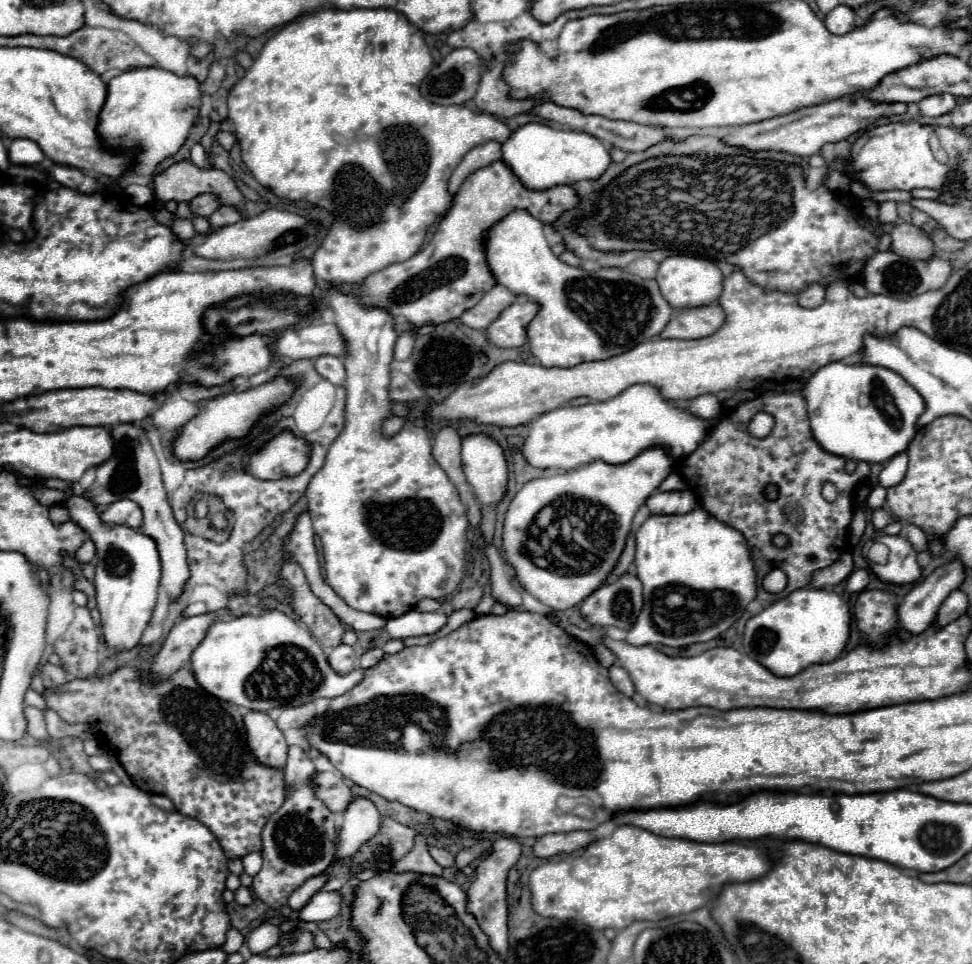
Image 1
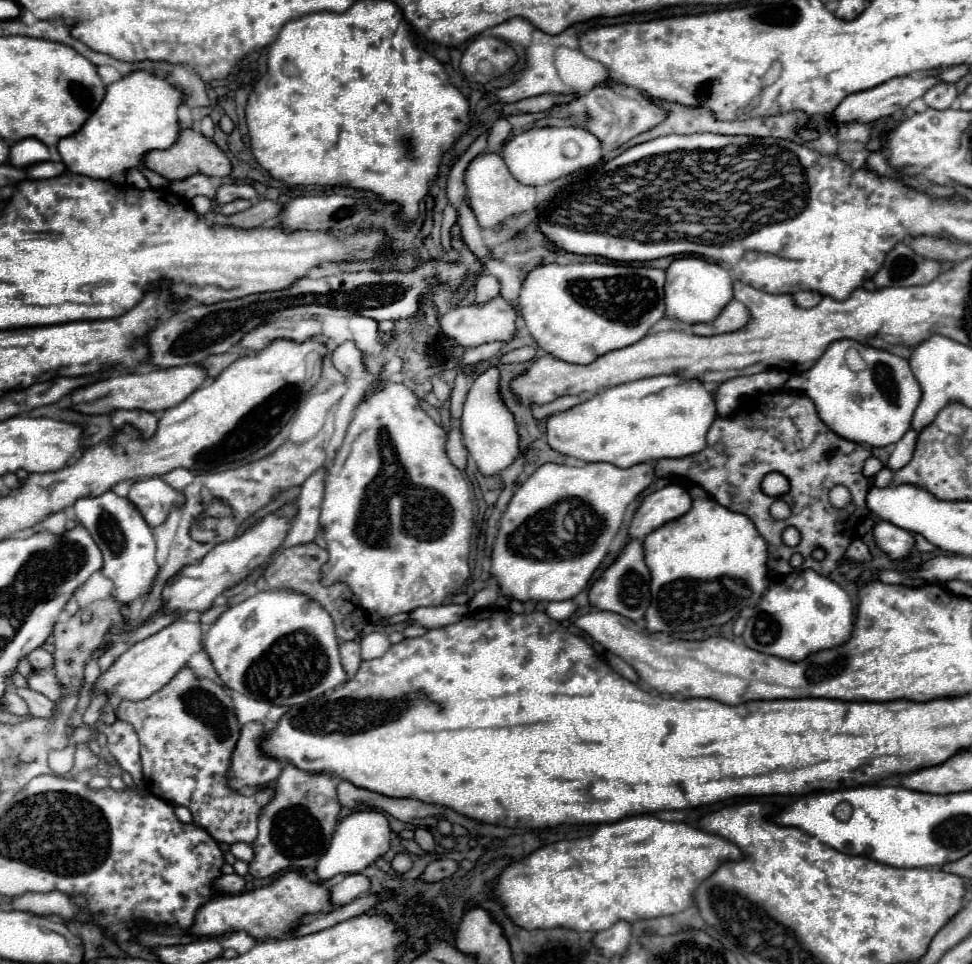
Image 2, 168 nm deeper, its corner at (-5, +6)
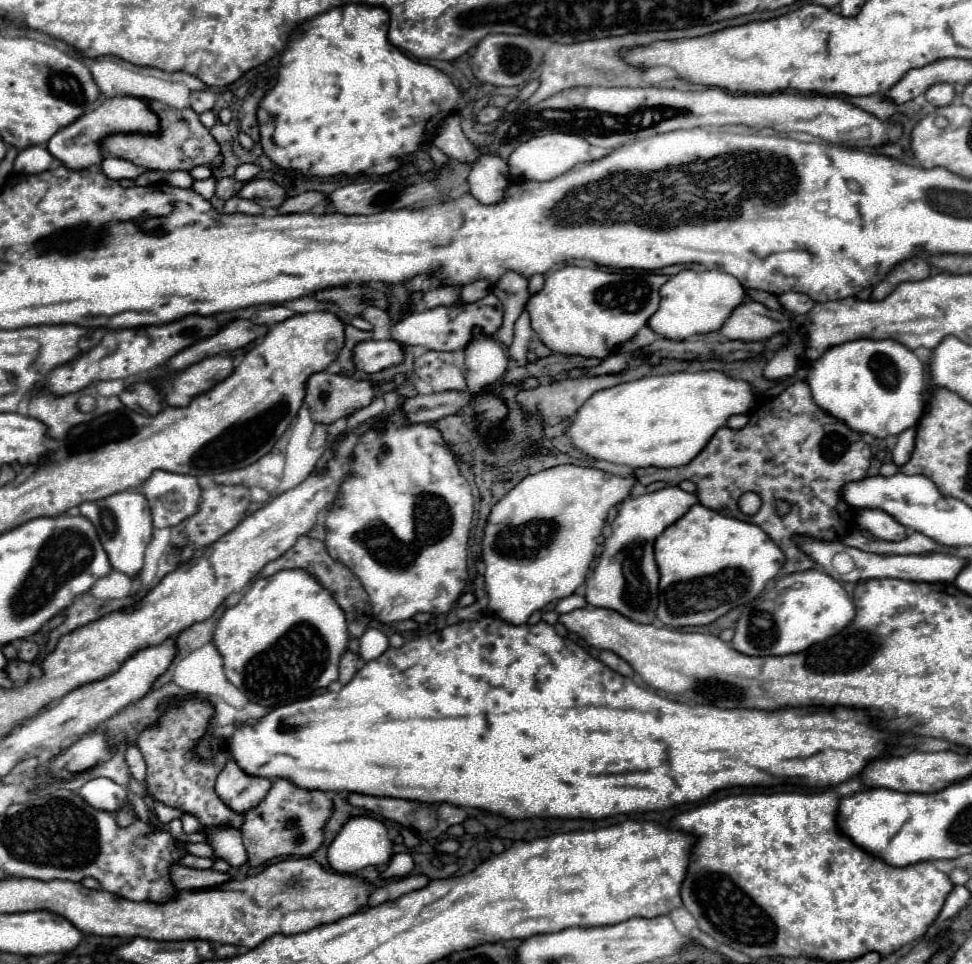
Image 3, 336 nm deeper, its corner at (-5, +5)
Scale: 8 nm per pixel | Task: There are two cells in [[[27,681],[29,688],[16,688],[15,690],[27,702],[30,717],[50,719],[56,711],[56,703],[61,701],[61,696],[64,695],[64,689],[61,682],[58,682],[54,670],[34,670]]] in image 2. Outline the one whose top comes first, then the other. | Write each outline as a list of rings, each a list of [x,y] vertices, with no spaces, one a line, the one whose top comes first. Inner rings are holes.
[[[34,670],[27,679],[29,688],[51,699],[55,704],[61,701],[64,689],[54,670]]]
[[[16,688],[17,694],[27,702],[30,717],[50,719],[56,711],[56,704],[38,691],[31,688]]]

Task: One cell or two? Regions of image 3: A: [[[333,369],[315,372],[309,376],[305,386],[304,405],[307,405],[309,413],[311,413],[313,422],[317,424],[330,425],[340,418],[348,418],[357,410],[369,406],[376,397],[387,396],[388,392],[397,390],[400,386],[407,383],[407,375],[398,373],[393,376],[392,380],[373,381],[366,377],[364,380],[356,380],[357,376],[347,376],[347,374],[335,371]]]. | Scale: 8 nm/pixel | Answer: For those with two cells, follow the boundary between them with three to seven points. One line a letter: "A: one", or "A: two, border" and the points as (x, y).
A: one

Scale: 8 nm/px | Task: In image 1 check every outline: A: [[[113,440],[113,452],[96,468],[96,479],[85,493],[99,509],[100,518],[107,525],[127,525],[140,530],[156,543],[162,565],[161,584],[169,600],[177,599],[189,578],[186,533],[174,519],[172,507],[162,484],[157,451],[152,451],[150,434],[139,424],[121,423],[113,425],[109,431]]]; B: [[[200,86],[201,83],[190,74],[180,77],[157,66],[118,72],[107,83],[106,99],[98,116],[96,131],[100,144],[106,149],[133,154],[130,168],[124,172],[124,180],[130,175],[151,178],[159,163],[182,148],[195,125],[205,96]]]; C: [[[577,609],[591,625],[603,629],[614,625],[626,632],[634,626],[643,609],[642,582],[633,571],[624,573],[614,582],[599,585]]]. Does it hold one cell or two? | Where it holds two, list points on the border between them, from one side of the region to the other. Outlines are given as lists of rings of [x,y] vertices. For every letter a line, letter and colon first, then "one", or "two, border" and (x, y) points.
A: two, border (99, 509), (114, 500), (127, 497), (141, 508), (142, 524), (139, 529)
B: one
C: one

